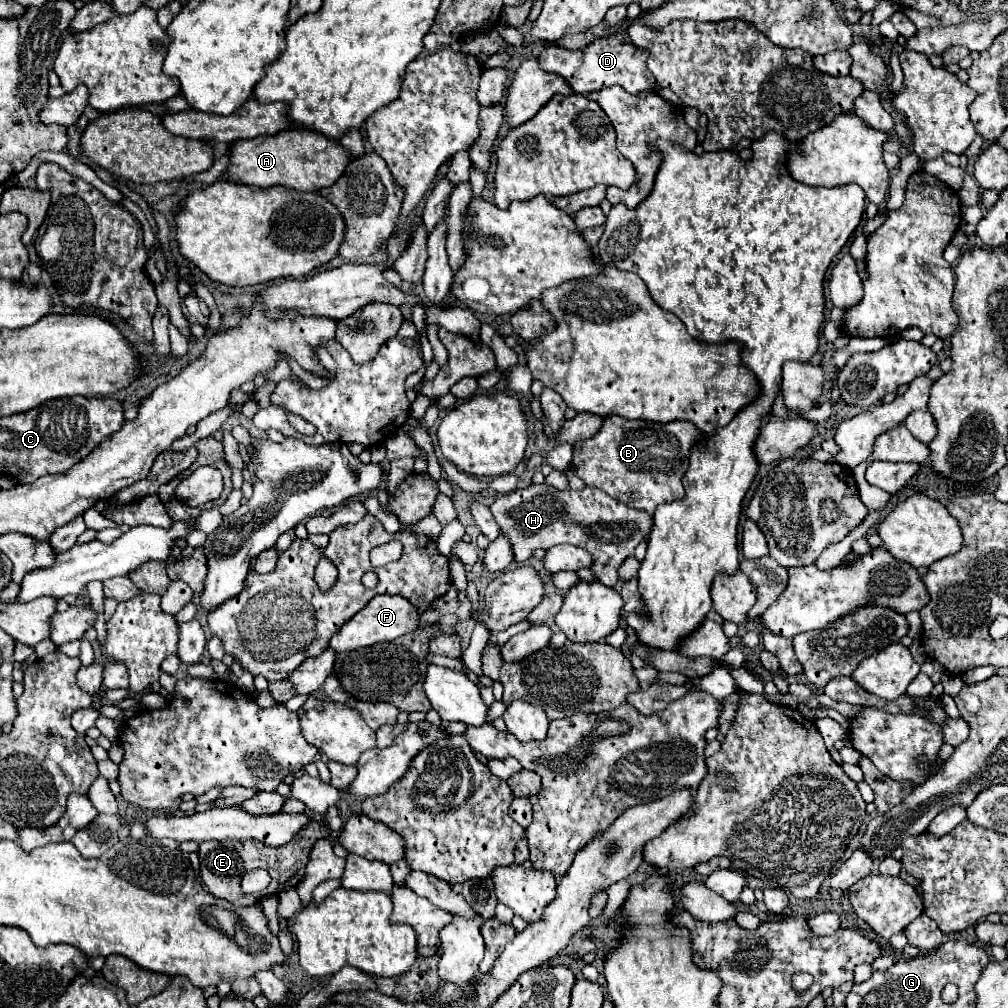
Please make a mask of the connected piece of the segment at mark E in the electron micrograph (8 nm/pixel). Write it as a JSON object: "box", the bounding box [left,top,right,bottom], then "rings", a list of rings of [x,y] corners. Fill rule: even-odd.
{"box":[198,820,330,904],"rings":[[[312,820],[306,828],[302,828],[296,836],[292,836],[292,840],[284,846],[268,846],[260,840],[212,840],[212,842],[202,842],[198,856],[200,856],[200,874],[202,874],[202,882],[206,886],[208,892],[212,892],[212,896],[216,898],[224,898],[232,904],[254,904],[264,896],[272,896],[272,894],[280,894],[284,890],[290,890],[294,886],[298,886],[306,874],[306,864],[310,860],[310,850],[314,846],[316,840],[320,838],[328,838],[330,830],[324,822]],[[254,868],[264,868],[270,876],[272,882],[266,890],[258,892],[258,894],[244,894],[240,888],[240,880],[244,872],[250,872]]]}

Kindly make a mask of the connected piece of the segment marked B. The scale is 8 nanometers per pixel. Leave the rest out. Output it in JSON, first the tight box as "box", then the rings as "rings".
{"box":[572,416,702,514],"rings":[[[608,416],[590,440],[574,444],[572,470],[586,486],[604,490],[628,508],[654,514],[658,504],[684,498],[682,476],[688,470],[690,450],[700,440],[702,434],[692,422],[674,420],[666,424],[648,424],[644,420]]]}

